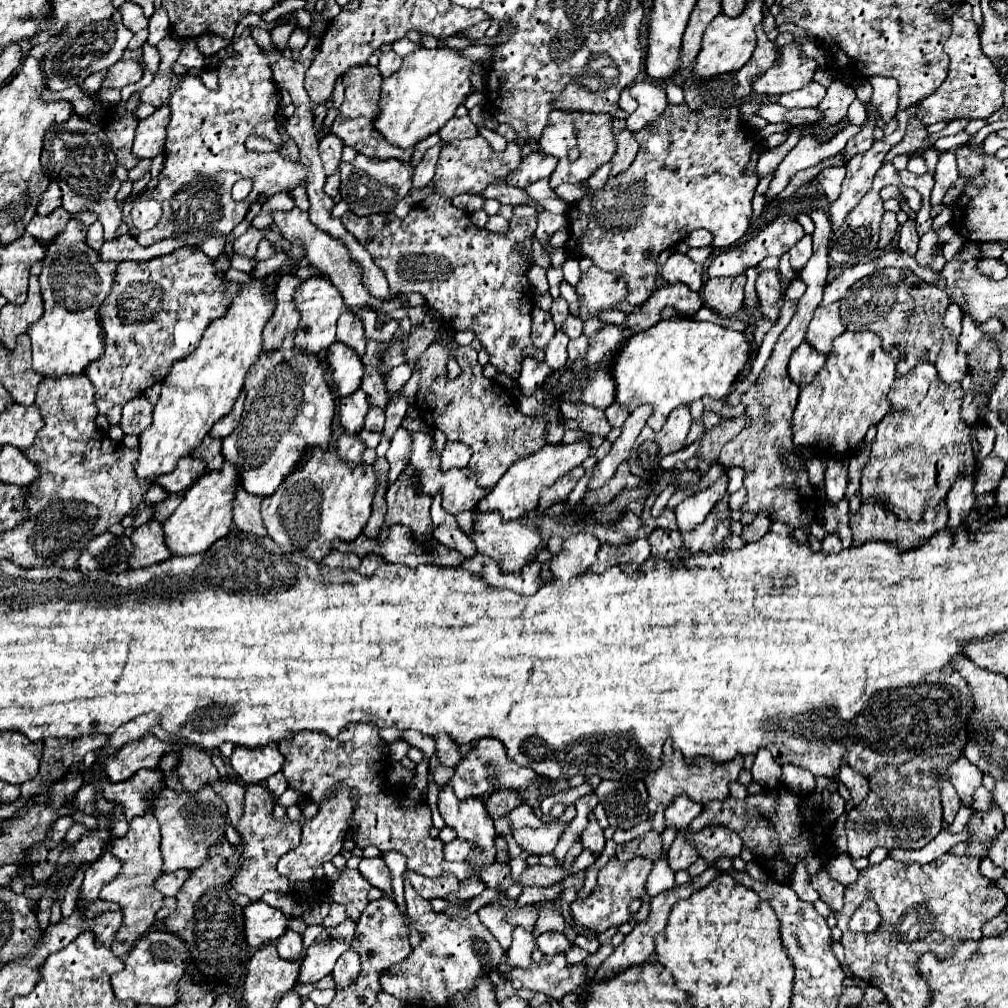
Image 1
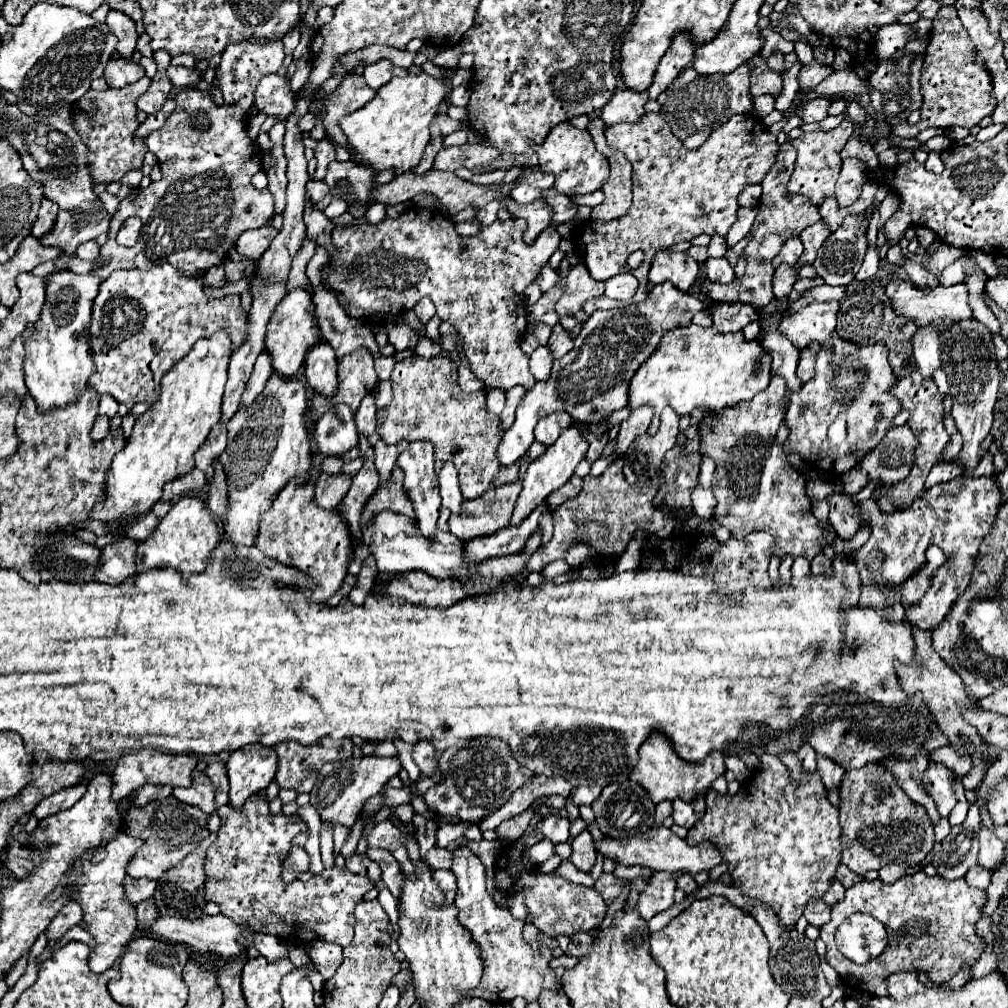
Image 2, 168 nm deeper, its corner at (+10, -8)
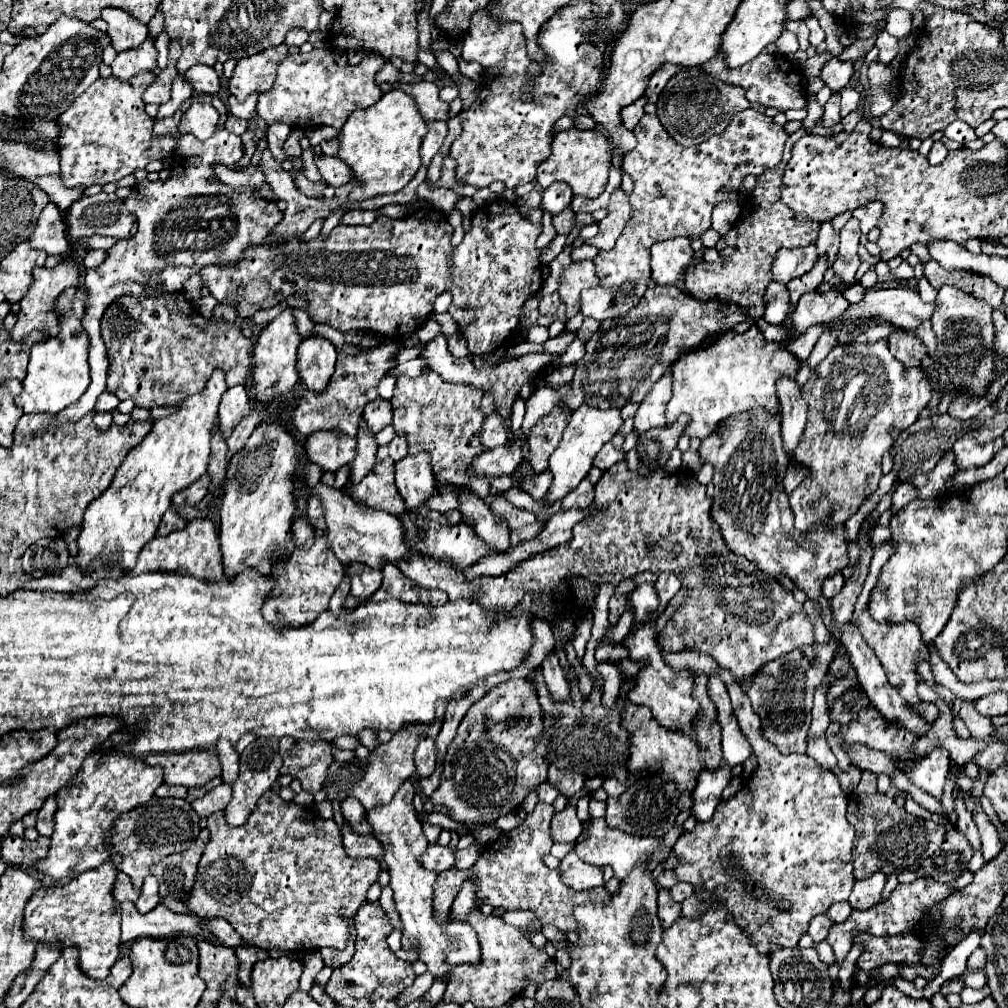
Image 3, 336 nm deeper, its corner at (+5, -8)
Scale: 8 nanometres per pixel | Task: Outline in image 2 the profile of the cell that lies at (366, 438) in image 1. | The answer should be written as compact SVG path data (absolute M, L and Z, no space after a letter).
M330 455L330 457L326 457L324 463L322 463L322 471L330 473L330 475L336 475L336 473L340 473L342 465L344 465L342 457L338 457L338 455Z

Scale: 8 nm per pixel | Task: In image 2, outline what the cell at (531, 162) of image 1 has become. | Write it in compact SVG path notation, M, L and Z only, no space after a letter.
M526 167L522 171L522 177L516 181L516 185L510 189L510 197L518 203L530 203L530 199L538 199L544 189L550 189L554 185L554 175L540 171L538 167Z

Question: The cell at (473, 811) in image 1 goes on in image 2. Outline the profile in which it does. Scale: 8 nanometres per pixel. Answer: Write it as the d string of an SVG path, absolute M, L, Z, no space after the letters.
M450 843L448 849L454 855L452 873L458 879L458 893L454 901L458 909L458 921L472 933L474 941L480 943L486 963L484 975L474 989L474 995L470 997L480 997L494 1005L500 1005L510 1003L516 997L524 997L526 1001L538 1001L542 991L558 991L556 973L548 965L552 961L552 953L548 949L532 951L532 947L522 937L526 921L512 917L508 909L502 909L494 903L494 899L486 891L486 867L482 865L480 857L468 845Z

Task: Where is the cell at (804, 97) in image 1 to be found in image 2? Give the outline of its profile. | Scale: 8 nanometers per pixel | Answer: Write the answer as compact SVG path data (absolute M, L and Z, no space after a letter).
M816 97L816 99L806 99L802 101L802 105L796 107L796 115L802 117L804 123L814 123L826 117L826 109L830 105L830 99L826 97Z

